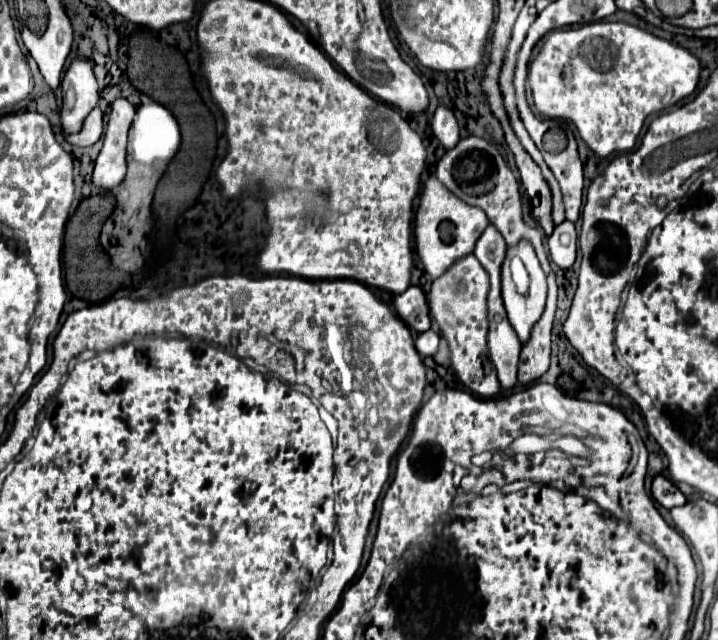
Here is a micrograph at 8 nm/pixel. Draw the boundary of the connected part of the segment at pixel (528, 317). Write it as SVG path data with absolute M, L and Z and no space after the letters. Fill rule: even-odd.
M520 239L516 245L508 247L508 253L506 253L506 259L502 263L502 297L504 297L504 305L506 305L506 313L508 313L508 319L514 327L514 331L518 333L520 341L524 343L526 337L530 335L530 329L534 325L534 321L538 321L538 315L542 315L542 309L544 309L544 303L546 303L546 275L538 263L538 257L534 253L534 247L528 239ZM508 255L518 255L528 271L528 277L530 277L530 285L528 285L528 293L522 295L516 291L516 285L512 281L512 275L510 275L510 265L508 265Z

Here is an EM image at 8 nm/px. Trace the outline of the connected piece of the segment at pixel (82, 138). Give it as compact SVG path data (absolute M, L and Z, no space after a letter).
M94 107L86 115L82 129L78 133L64 133L64 139L76 147L90 147L100 139L100 135L102 135L102 111L100 107Z

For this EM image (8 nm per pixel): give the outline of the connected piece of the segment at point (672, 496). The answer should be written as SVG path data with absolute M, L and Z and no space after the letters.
M662 475L654 477L654 481L652 481L652 497L666 509L686 503L686 497L680 493L680 489L670 479L666 479Z

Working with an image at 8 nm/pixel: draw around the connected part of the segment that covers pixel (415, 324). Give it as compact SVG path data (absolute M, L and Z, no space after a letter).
M410 285L404 293L400 293L394 301L396 313L400 315L400 319L414 331L422 333L426 329L430 329L430 311L428 311L428 303L426 303L426 295L420 287Z

